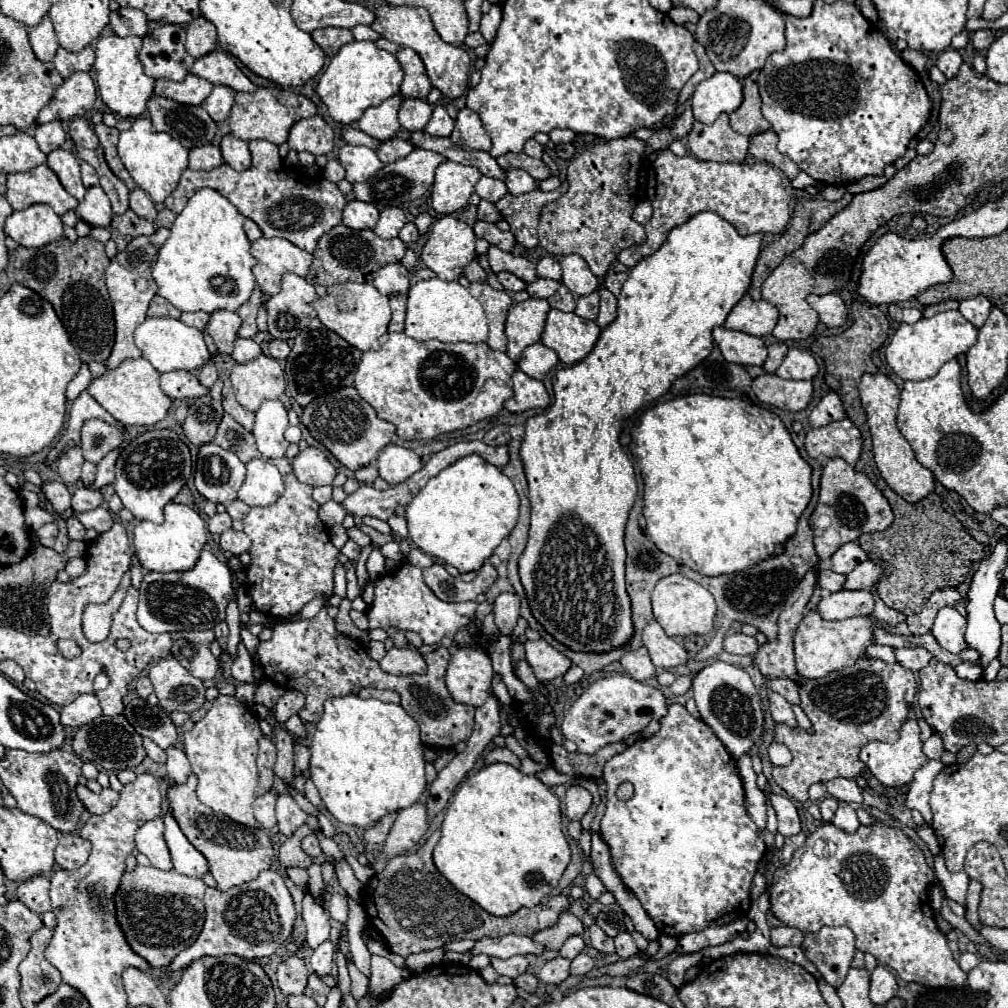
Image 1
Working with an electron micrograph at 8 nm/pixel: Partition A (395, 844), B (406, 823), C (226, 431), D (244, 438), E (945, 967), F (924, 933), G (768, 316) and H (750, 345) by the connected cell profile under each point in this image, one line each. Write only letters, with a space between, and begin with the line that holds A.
A B
C D
E F
G
H

